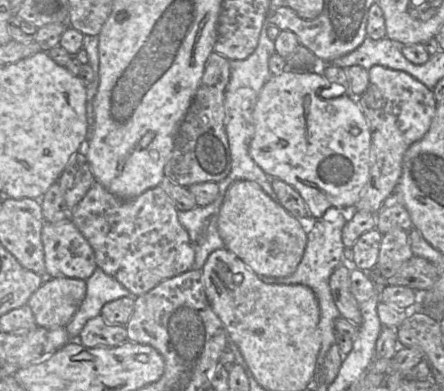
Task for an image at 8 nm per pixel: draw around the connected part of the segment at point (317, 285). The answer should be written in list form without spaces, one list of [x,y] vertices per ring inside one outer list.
[[[355,206],[346,208],[330,207],[321,218],[312,217],[315,222],[307,233],[304,254],[295,272],[290,276],[279,278],[257,275],[260,280],[267,284],[302,284],[313,290],[320,309],[319,330],[321,334],[321,347],[317,357],[317,367],[323,363],[327,352],[336,343],[335,320],[341,315],[333,300],[329,281],[332,272],[340,264],[348,262],[350,249],[347,249],[342,242],[342,229],[345,223],[354,216],[355,212]]]

